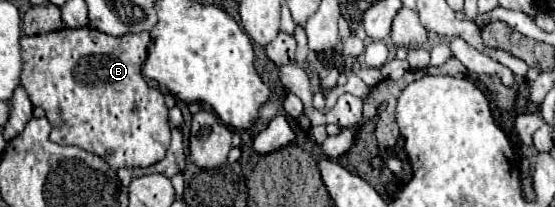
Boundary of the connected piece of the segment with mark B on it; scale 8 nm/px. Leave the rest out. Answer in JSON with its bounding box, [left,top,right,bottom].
[21,27,171,169]

